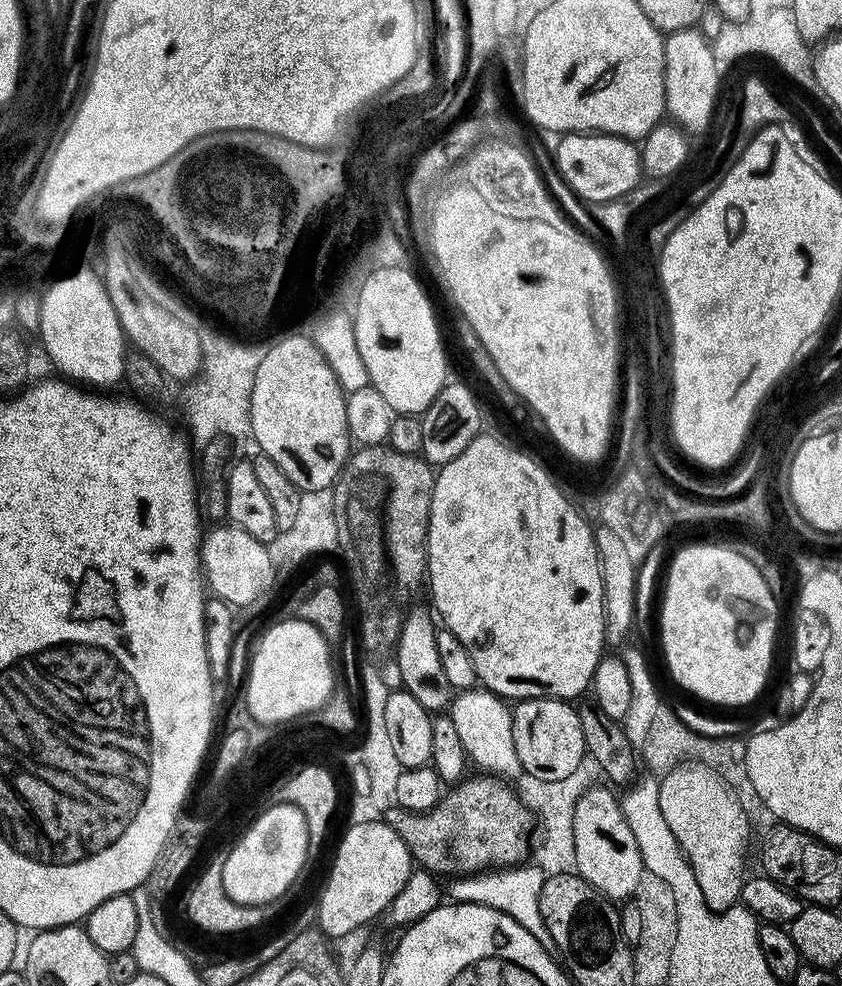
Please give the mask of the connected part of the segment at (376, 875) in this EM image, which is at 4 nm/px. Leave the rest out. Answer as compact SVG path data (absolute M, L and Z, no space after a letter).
M372 819L365 824L348 826L336 848L332 873L324 884L324 893L318 899L318 928L325 932L325 937L339 938L368 926L364 924L370 923L383 912L385 915L391 909L392 903L398 898L398 890L406 886L413 870L414 861L406 842L402 842L402 838L398 838L398 834L390 830L390 826L386 826L383 819Z

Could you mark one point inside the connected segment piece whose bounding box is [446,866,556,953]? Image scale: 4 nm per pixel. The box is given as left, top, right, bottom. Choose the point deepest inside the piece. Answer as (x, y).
(515, 891)

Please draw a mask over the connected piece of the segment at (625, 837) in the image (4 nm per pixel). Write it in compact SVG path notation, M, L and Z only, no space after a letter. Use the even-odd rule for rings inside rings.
M608 786L592 787L580 798L578 798L577 805L574 806L573 812L573 832L574 832L574 854L577 855L577 873L586 882L590 882L590 886L594 886L602 895L607 896L613 902L624 902L629 898L635 897L635 887L638 886L638 880L642 877L644 872L644 863L642 862L642 854L638 854L638 842L634 842L634 833L630 831L630 825L626 823L626 818L620 809L620 802L617 793L612 793L613 789Z

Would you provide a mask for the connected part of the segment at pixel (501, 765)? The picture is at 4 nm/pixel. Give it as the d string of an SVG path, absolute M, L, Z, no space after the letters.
M483 686L457 691L450 701L450 715L469 761L480 767L477 769L501 778L516 778L522 772L511 734L512 711L501 697Z

